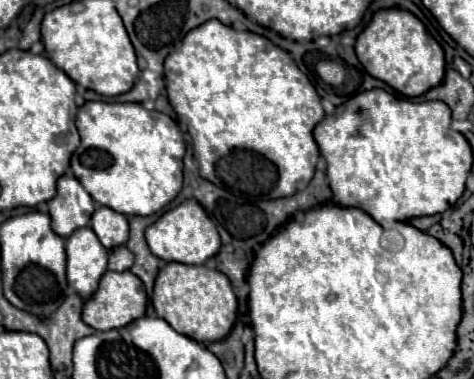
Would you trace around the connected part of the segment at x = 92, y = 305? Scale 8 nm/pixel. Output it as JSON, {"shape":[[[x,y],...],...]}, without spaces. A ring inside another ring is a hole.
{"shape":[[[129,270],[105,272],[99,282],[97,292],[85,302],[83,320],[95,330],[113,330],[113,328],[123,328],[129,322],[141,318],[145,314],[145,308],[147,308],[147,294],[141,280],[133,272]]]}

